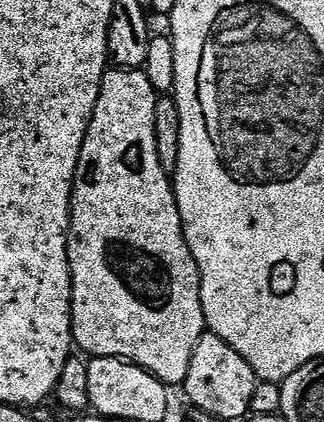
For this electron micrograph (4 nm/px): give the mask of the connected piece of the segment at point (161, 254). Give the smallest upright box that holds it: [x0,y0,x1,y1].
[69,69,207,385]

